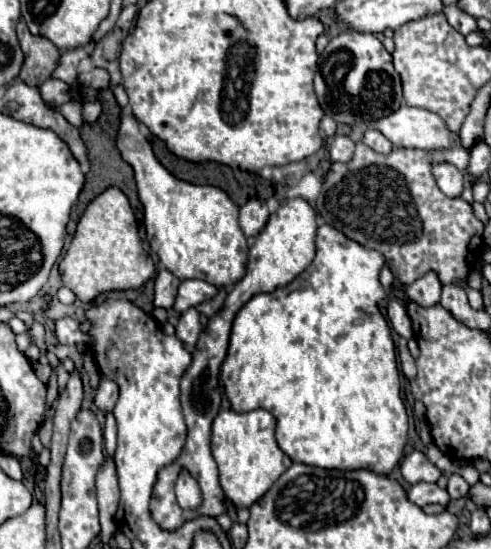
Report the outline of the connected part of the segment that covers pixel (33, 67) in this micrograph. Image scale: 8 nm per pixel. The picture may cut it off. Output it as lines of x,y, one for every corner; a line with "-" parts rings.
19,18
17,24
17,38
25,54
25,64
21,68
19,78
29,86
41,86
53,74
61,52
47,38
29,34
29,28
25,26
23,18

